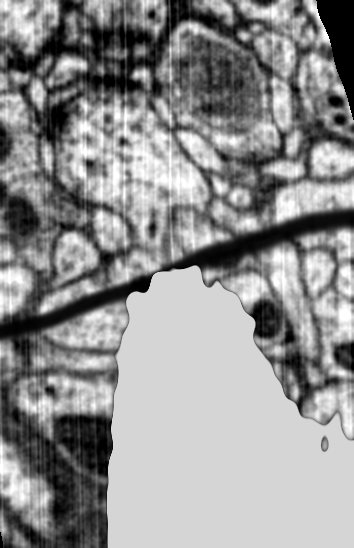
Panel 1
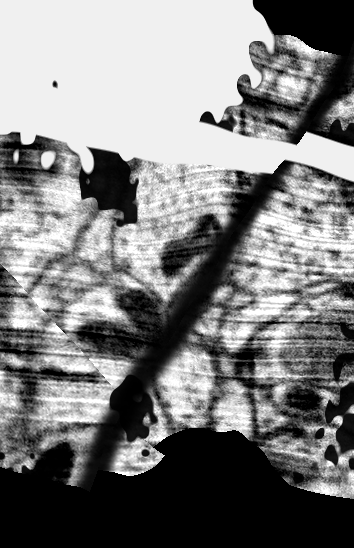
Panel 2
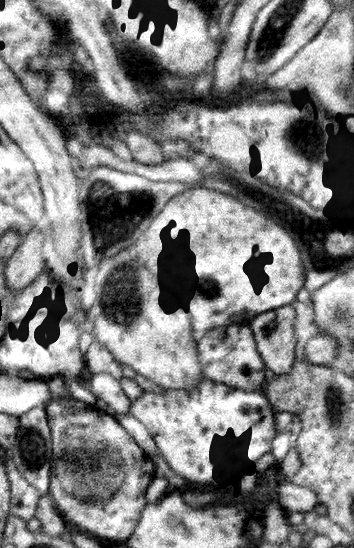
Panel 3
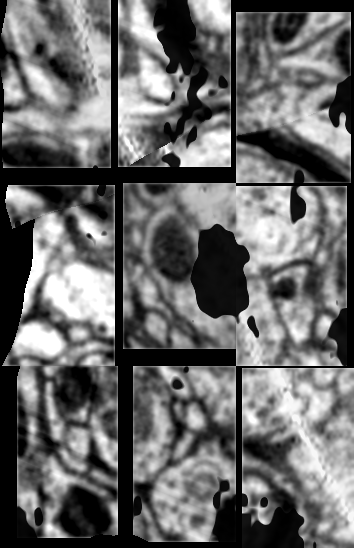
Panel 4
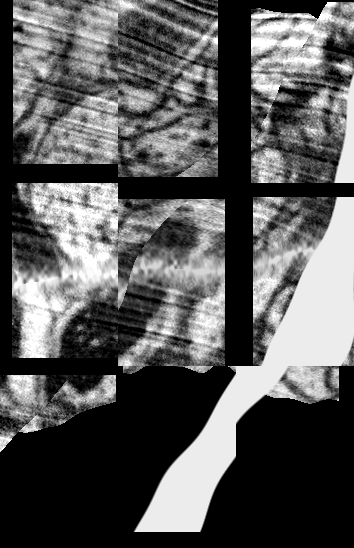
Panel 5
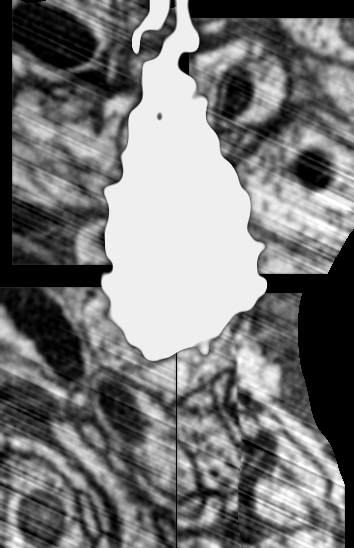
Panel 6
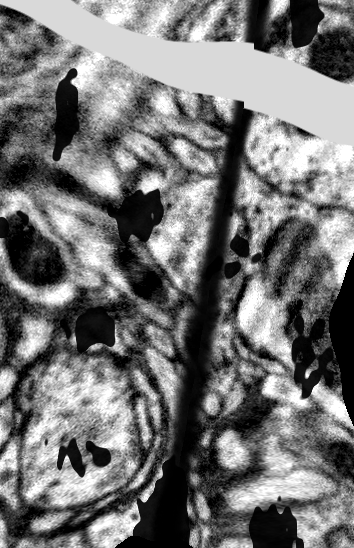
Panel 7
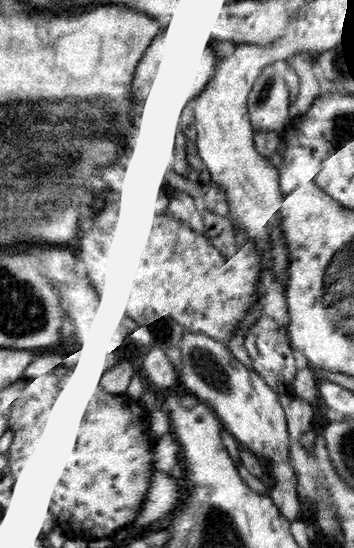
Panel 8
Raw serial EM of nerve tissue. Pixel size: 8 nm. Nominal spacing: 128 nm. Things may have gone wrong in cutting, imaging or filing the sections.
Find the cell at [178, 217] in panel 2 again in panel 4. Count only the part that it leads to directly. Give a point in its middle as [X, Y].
[246, 215]

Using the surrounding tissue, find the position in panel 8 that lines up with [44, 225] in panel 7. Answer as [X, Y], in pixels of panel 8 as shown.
[14, 268]

